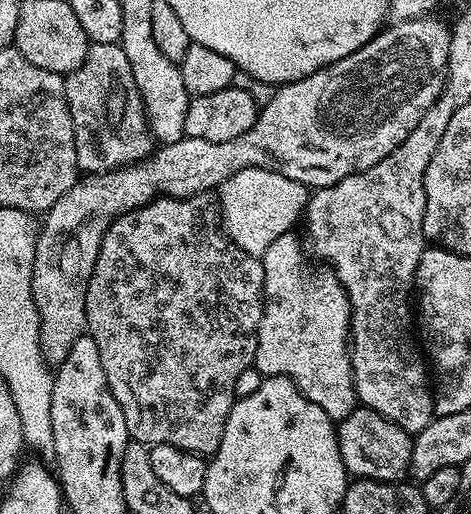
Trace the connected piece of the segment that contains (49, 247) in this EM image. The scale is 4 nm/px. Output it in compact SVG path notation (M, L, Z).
M436 16L410 19L408 22L389 25L387 28L381 29L380 33L375 38L371 38L362 48L358 48L358 52L354 52L334 64L323 66L321 70L314 72L310 76L277 85L273 89L270 100L259 107L255 124L246 132L242 132L242 136L234 136L234 140L211 142L210 140L198 140L197 138L186 136L169 146L161 145L155 151L154 156L149 156L131 166L126 166L119 170L96 172L91 176L84 176L77 180L64 193L62 200L58 200L58 204L51 206L43 215L44 223L42 221L39 223L36 235L36 251L34 252L34 268L32 269L32 295L36 301L38 316L40 317L40 351L49 367L55 368L60 366L62 360L66 360L66 356L70 356L70 348L74 348L74 340L85 337L88 324L86 320L86 288L88 287L88 281L90 280L92 269L96 263L96 257L100 251L100 241L104 238L104 231L107 230L113 218L117 217L121 212L131 212L137 206L141 205L142 200L151 200L157 197L157 195L165 198L194 198L207 195L209 192L215 191L226 180L230 180L230 176L234 176L234 172L242 172L242 168L250 166L268 166L271 164L279 174L295 182L301 182L306 187L319 188L321 186L338 184L338 180L342 180L351 174L362 172L366 168L378 164L378 160L390 156L390 152L394 152L394 148L398 144L402 144L402 140L406 140L406 136L410 136L410 132L416 127L418 120L422 120L424 113L436 103L444 87L444 79L448 76L448 53L450 52L452 36L449 27L447 25L444 27L434 17Z

